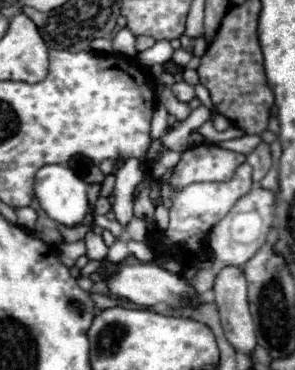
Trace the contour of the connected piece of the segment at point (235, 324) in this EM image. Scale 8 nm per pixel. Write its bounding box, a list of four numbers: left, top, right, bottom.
[214,266,256,352]

